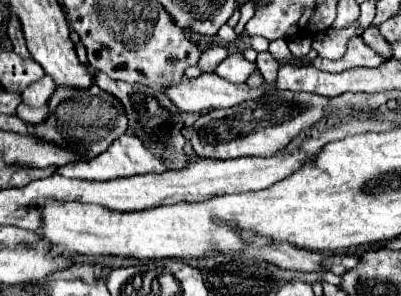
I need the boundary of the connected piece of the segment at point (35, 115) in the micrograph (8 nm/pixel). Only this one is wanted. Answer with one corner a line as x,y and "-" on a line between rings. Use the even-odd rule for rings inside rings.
20,103
20,105
18,105
18,109
16,109
16,115
18,115
20,119
24,119
26,123
32,123
32,125
36,125
36,123
42,123
42,121
46,119
46,115
48,115
48,109
46,109
46,107
32,109
32,107
28,107
28,105

